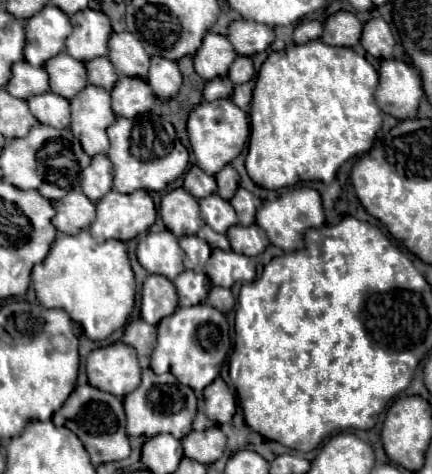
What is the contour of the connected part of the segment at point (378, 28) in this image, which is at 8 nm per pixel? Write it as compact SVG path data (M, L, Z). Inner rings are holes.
M373 18L363 26L361 46L375 58L393 58L396 40L383 18Z

